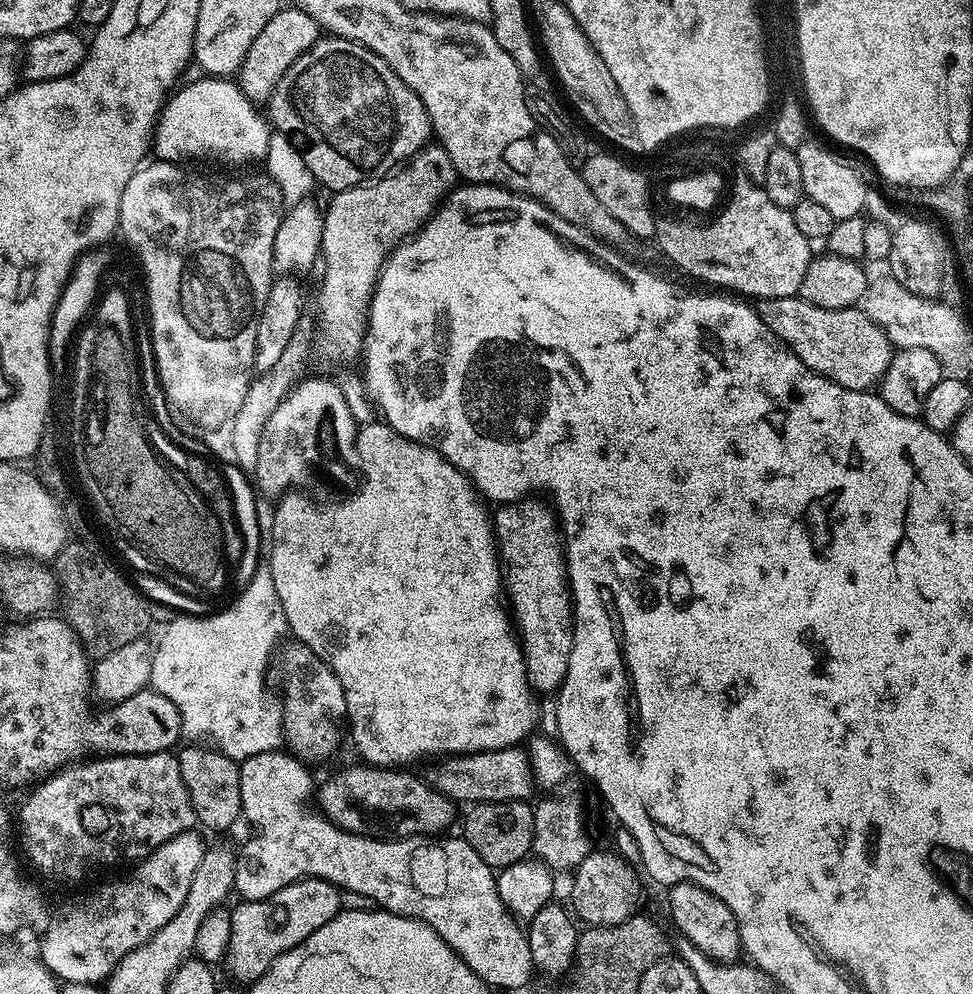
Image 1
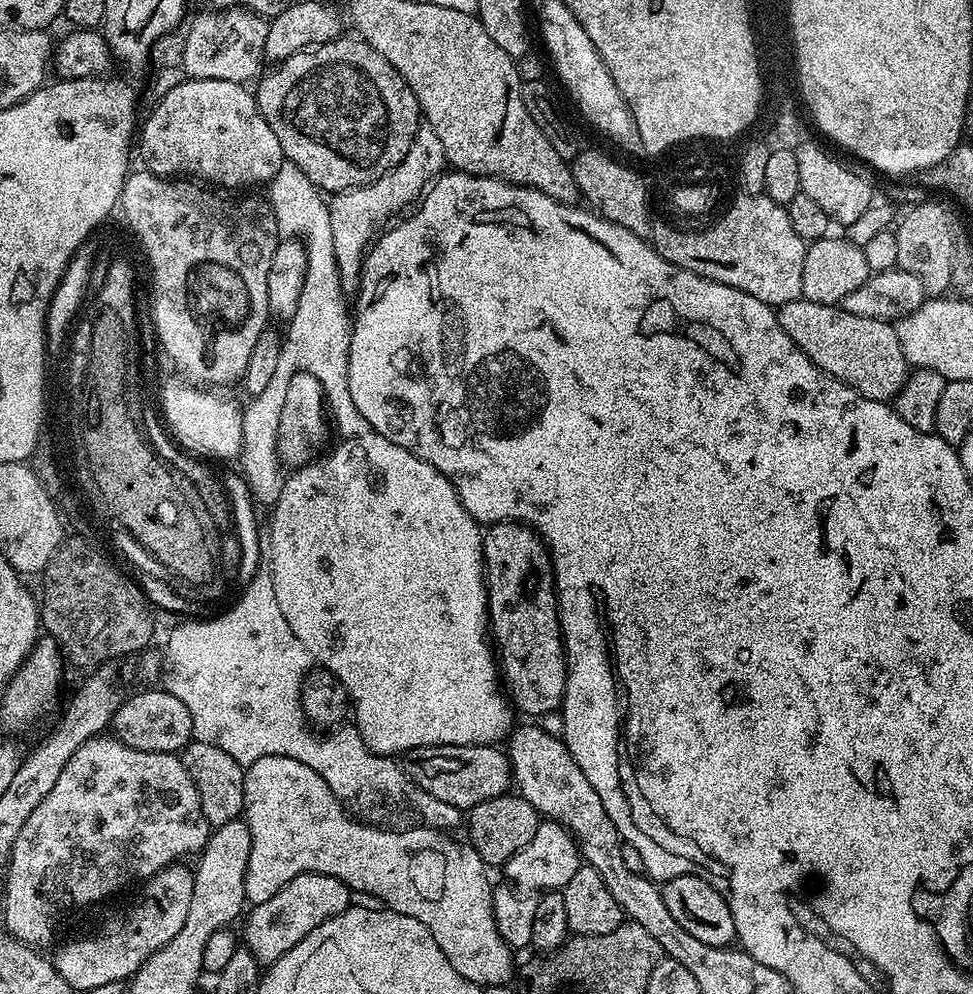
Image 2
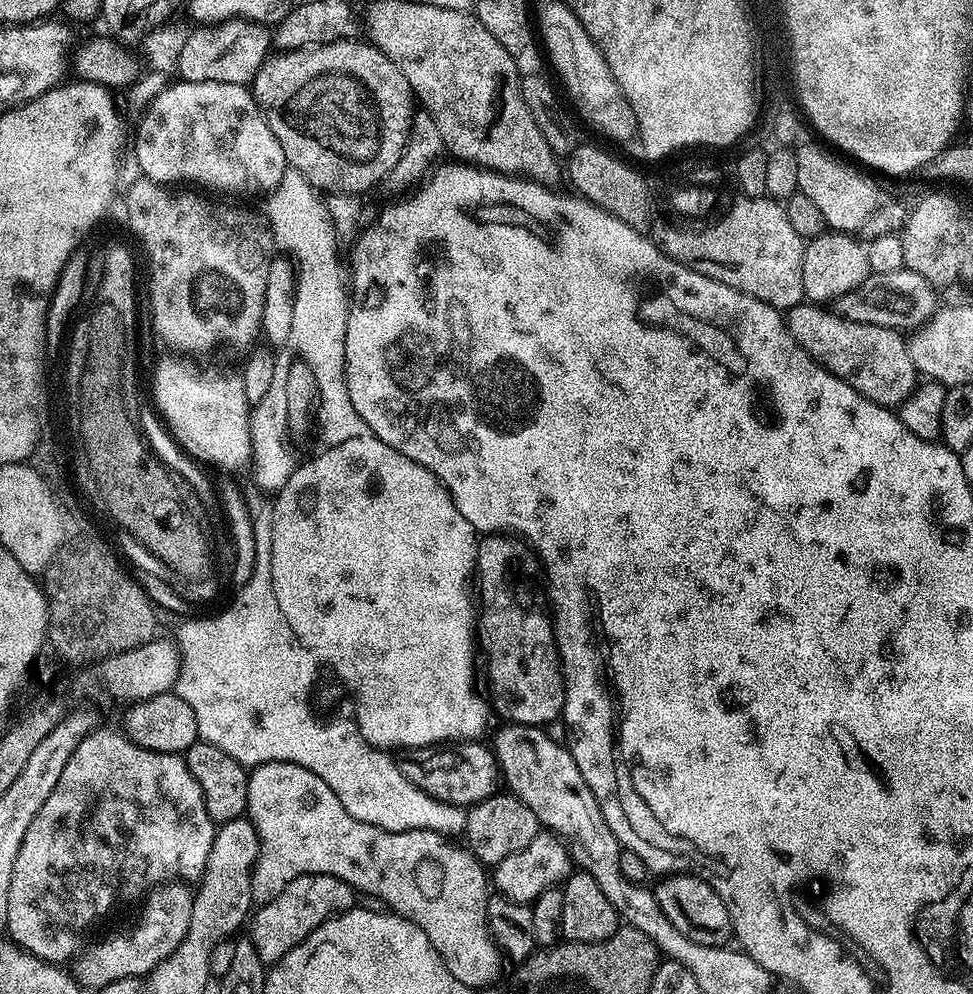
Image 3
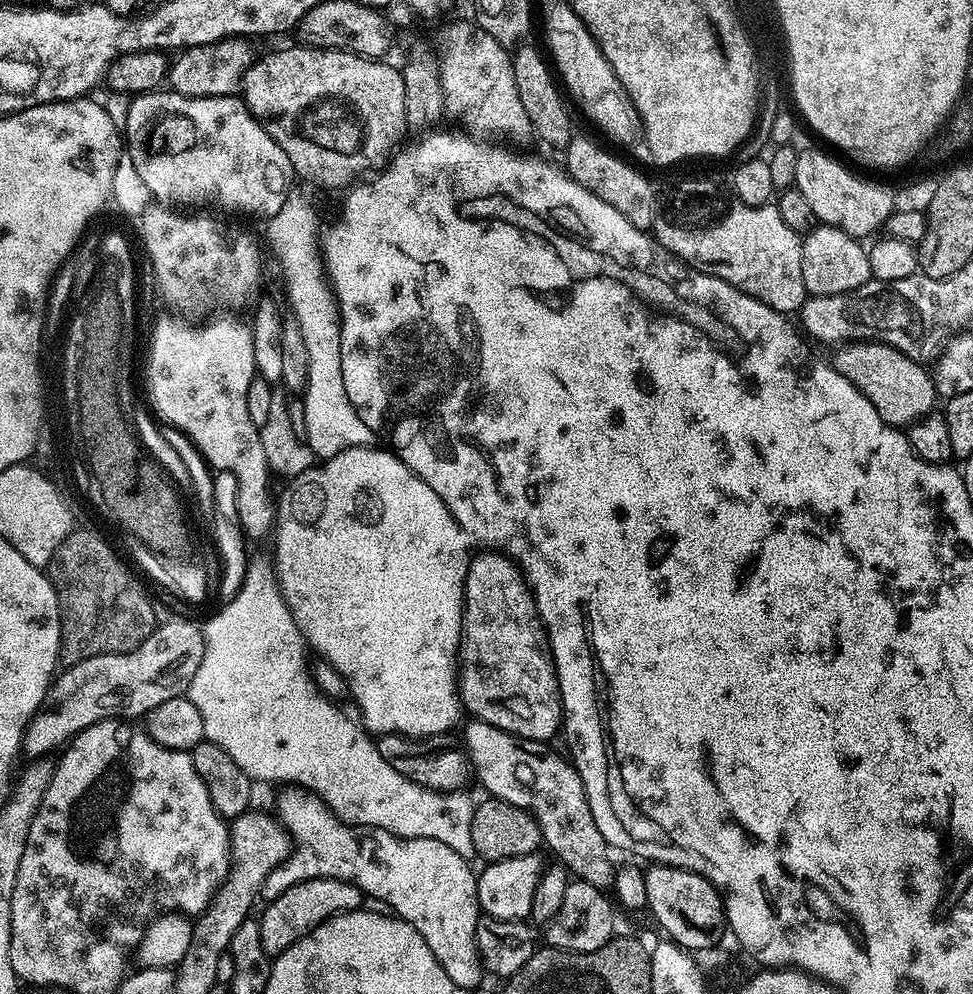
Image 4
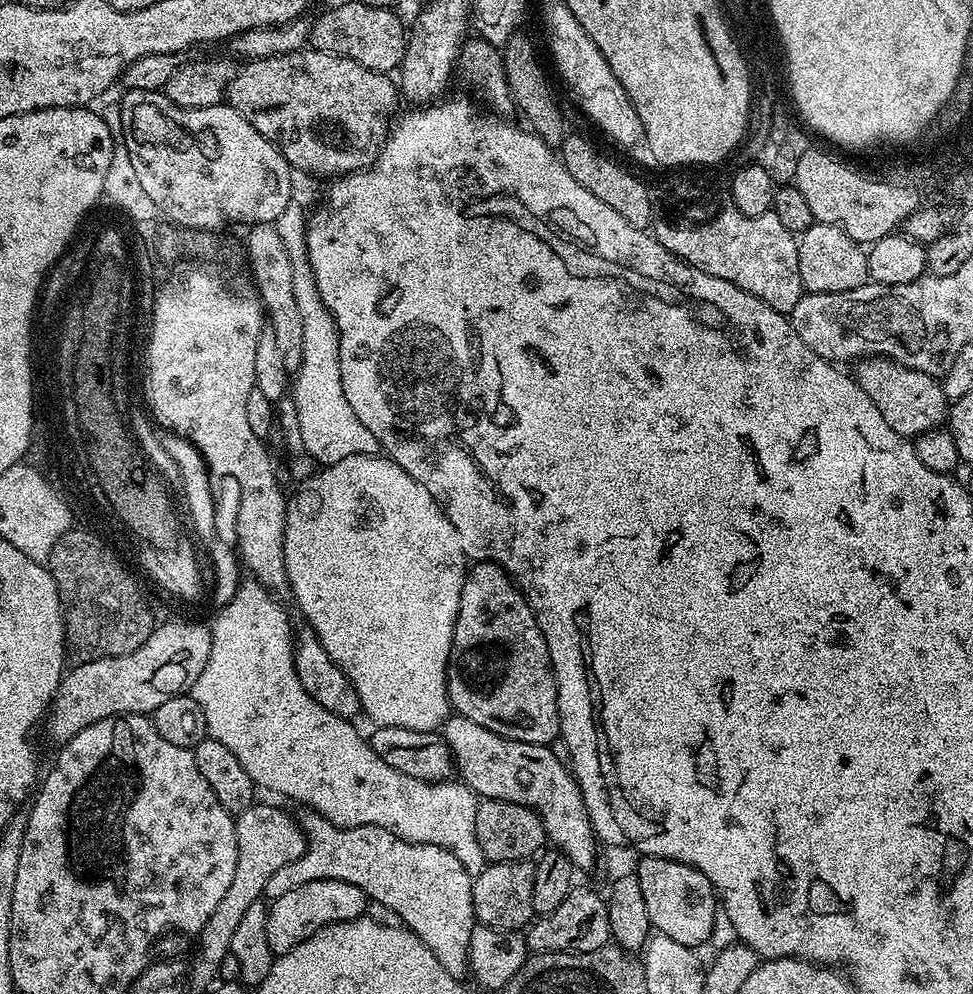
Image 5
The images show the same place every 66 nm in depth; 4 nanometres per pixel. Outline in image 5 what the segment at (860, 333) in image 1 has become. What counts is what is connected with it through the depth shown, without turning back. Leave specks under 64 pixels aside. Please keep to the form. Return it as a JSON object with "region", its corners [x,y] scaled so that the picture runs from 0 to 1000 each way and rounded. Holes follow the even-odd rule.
{"region":[[[903,356],[881,361],[879,366],[878,381],[880,385],[892,397],[894,404],[898,404],[902,416],[906,416],[906,421],[911,421],[911,429],[915,429],[915,433],[919,433],[924,439],[940,441],[949,435],[965,432],[971,426],[976,403],[970,394],[969,385],[959,375],[945,374],[938,370],[933,370],[924,362],[915,362],[912,358]]]}

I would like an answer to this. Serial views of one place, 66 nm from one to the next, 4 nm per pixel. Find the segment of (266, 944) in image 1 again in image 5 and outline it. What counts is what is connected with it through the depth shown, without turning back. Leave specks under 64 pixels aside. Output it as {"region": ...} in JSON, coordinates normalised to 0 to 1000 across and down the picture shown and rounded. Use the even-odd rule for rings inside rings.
{"region":[[[324,885],[314,887],[290,903],[279,906],[273,924],[273,948],[284,962],[292,962],[302,952],[319,944],[328,934],[353,926],[368,926],[375,921],[379,904],[368,891],[350,885]]]}

